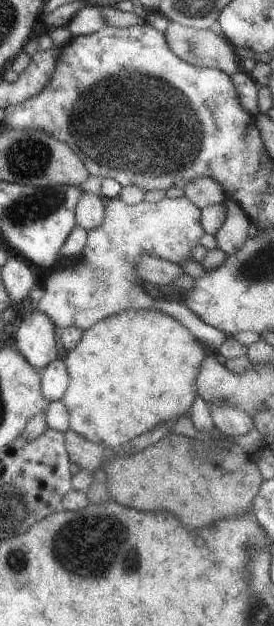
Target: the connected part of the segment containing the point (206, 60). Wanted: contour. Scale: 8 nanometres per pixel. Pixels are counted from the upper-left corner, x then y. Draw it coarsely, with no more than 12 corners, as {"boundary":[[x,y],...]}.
{"boundary":[[169,20],[169,51],[194,67],[227,76],[242,71],[235,48],[216,28]]}

